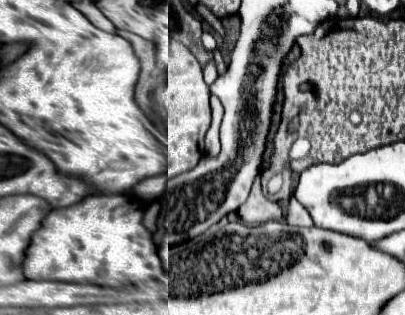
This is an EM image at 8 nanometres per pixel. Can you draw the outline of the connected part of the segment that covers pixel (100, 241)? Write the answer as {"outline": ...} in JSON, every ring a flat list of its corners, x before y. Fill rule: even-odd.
{"outline":[[106,196,84,198,66,208,54,208,24,254,24,278,54,280,72,284,96,284,104,288,142,286,150,278,160,280,164,274,162,258,152,234,142,224,144,204,136,198]]}

